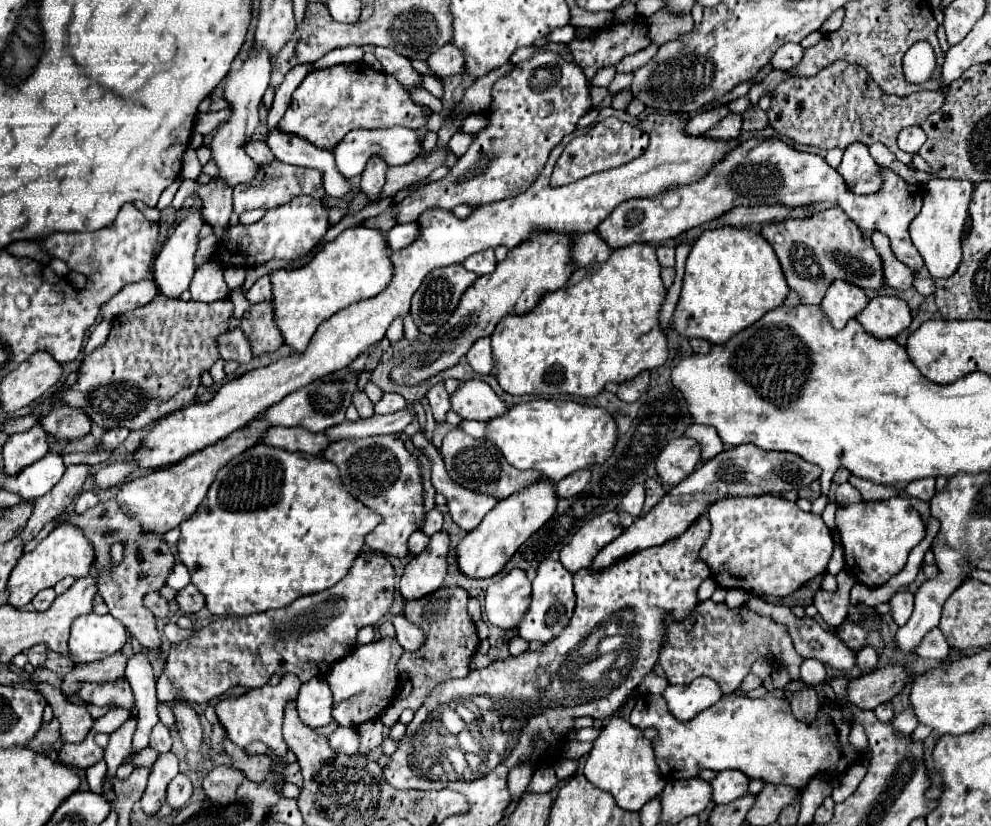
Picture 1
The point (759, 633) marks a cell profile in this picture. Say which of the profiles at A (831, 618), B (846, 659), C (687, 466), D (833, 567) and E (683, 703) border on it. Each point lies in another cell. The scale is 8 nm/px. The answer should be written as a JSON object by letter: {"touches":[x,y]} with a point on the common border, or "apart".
{"A":"apart","B":{"touches":[780,623]},"C":"apart","D":"apart","E":{"touches":[700,676]}}

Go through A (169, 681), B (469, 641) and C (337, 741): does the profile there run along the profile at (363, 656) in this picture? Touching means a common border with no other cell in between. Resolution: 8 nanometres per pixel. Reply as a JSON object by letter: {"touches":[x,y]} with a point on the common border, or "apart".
{"A":{"touches":[338,660]},"B":{"touches":[397,664]},"C":{"touches":[347,726]}}

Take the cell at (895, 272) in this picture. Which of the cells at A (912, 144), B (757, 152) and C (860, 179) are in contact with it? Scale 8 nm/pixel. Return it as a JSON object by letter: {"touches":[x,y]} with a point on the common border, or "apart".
{"A":"apart","B":{"touches":[891,250]},"C":"apart"}

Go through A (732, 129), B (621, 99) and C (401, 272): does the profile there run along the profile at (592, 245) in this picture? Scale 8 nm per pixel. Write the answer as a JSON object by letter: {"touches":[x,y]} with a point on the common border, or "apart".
{"A":"apart","B":"apart","C":{"touches":[585,232]}}

